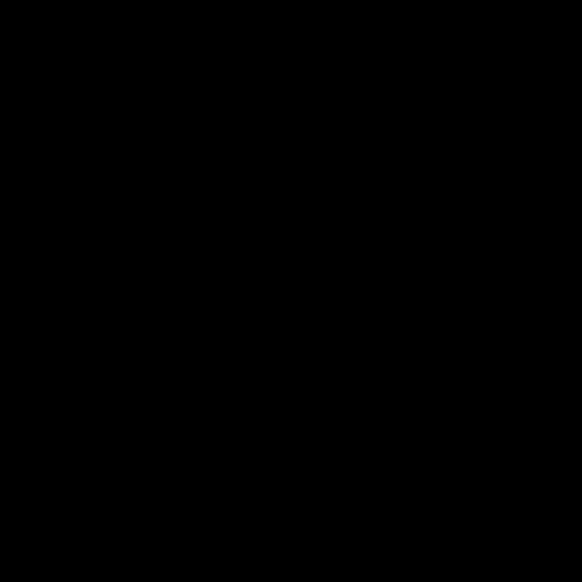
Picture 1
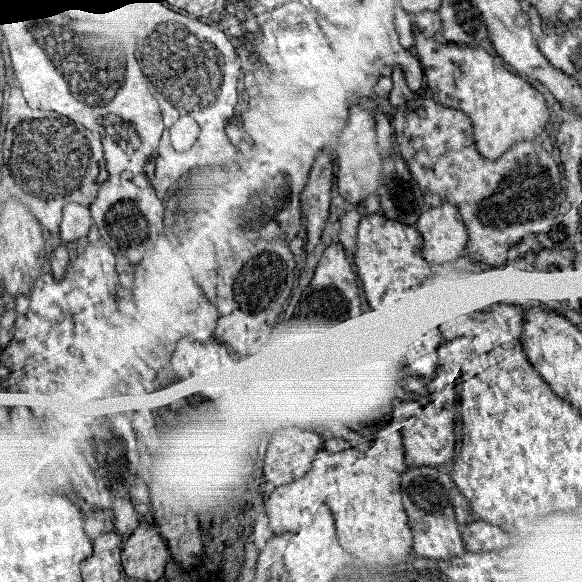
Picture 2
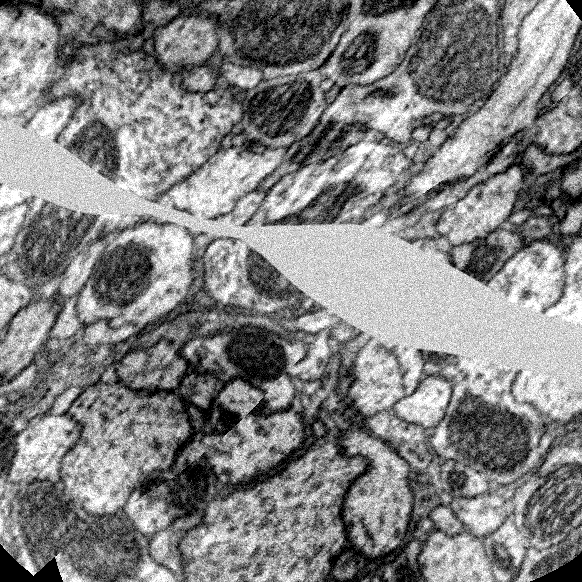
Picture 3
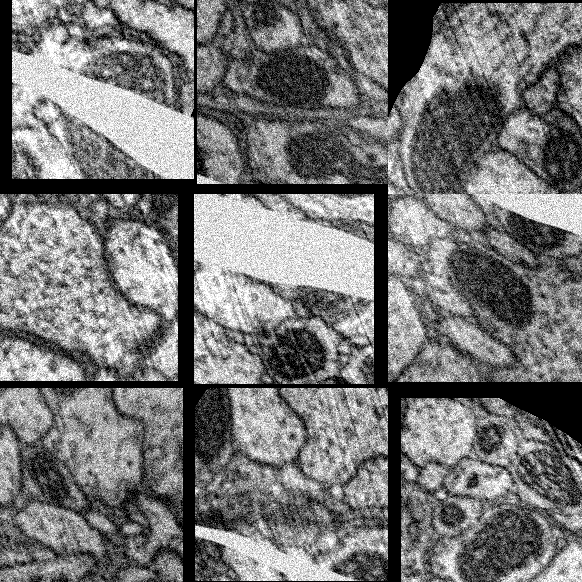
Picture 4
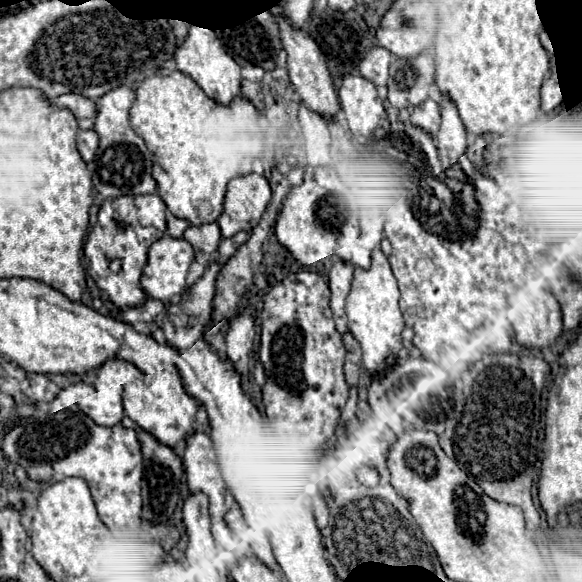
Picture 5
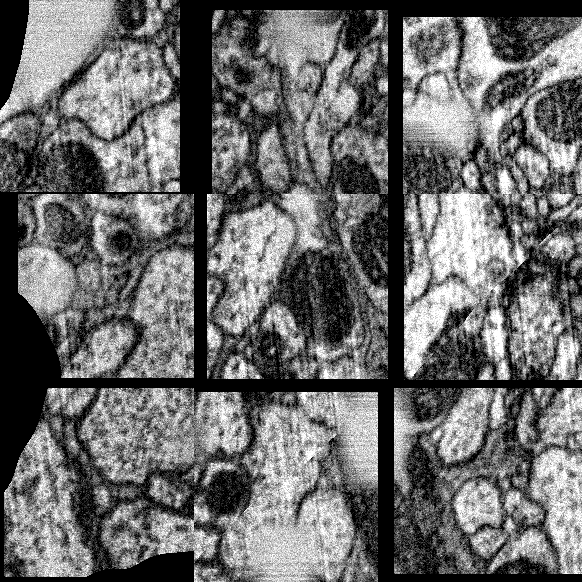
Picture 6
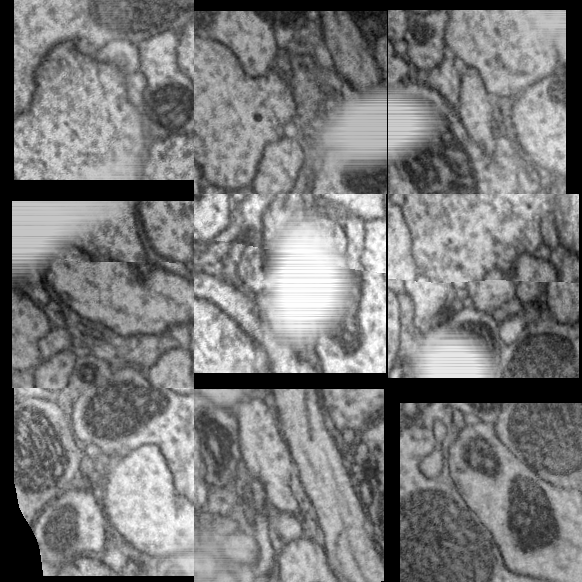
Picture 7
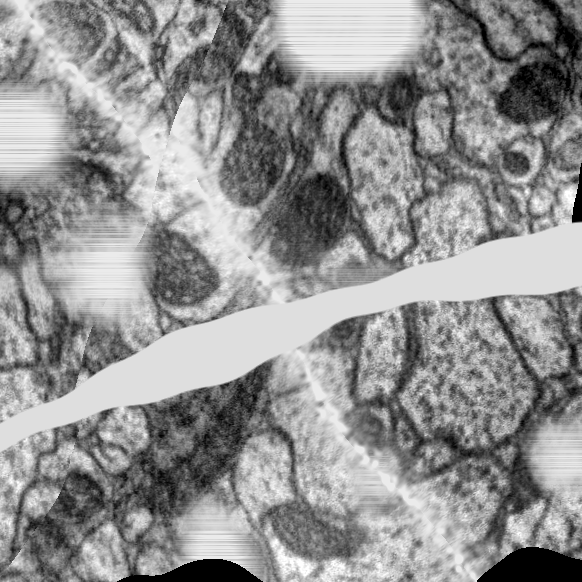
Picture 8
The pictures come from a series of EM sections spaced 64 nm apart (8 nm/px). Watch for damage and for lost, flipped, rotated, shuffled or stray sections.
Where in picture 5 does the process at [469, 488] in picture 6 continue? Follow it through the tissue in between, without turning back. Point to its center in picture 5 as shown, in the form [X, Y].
[363, 109]

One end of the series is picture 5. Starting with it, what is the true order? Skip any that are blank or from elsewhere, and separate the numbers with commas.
5, 7, 3, 4, 2, 8, 6

